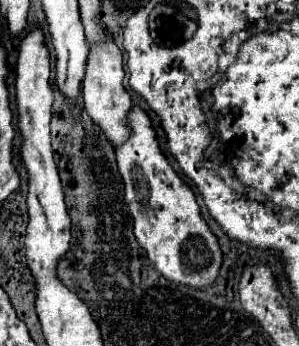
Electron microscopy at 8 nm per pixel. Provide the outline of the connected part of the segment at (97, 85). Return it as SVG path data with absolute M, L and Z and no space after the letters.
M106 30L104 44L96 44L96 48L90 48L88 54L88 68L82 84L82 96L86 104L86 112L90 118L102 128L102 132L108 136L112 146L120 146L128 140L130 128L126 126L126 116L130 112L132 98L124 88L124 68L122 68L122 52L114 44L112 34Z

